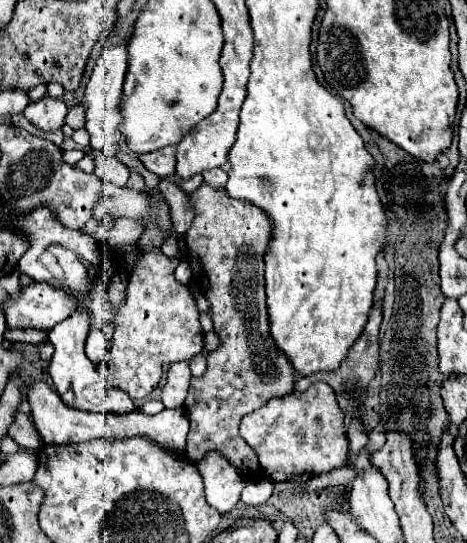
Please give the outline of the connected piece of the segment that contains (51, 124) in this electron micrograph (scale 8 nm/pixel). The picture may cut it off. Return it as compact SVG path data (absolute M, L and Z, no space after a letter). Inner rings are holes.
M45 96L43 100L31 102L31 104L25 108L23 114L25 114L25 118L27 118L33 126L37 126L39 130L43 130L43 132L55 132L55 130L63 128L67 112L69 112L69 108L67 108L65 102Z

